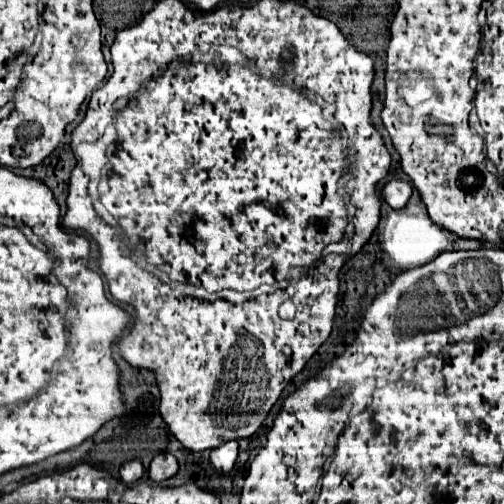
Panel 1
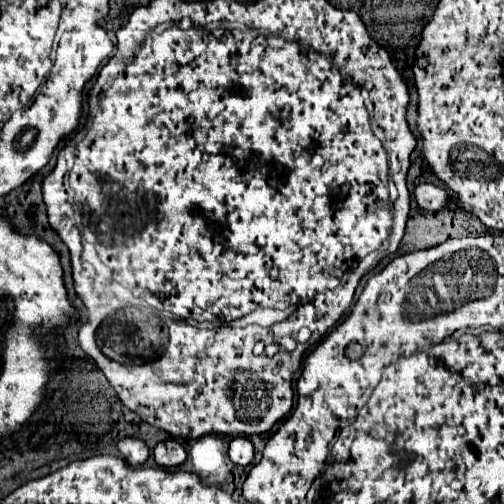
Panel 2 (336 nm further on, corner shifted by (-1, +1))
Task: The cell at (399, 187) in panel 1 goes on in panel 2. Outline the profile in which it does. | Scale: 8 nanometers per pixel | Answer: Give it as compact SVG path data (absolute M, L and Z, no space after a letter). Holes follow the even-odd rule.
M429 183L417 185L415 191L413 191L413 195L415 195L417 205L421 209L425 209L425 211L439 211L439 209L445 207L445 203L449 199L449 195L447 195L445 189L437 187L437 185L429 185Z

